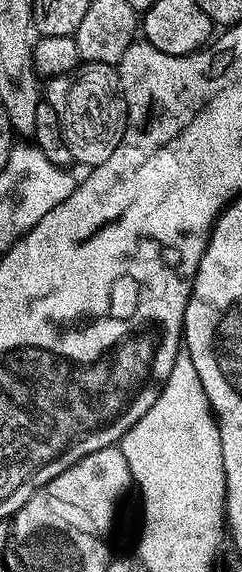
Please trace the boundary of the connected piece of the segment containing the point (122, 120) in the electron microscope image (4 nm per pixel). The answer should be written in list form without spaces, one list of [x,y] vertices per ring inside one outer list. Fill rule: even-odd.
[[[83,62],[68,74],[51,76],[44,85],[44,101],[52,105],[56,112],[62,140],[73,162],[78,161],[84,167],[103,164],[122,143],[127,125],[127,105],[121,93],[118,72],[111,64]]]

